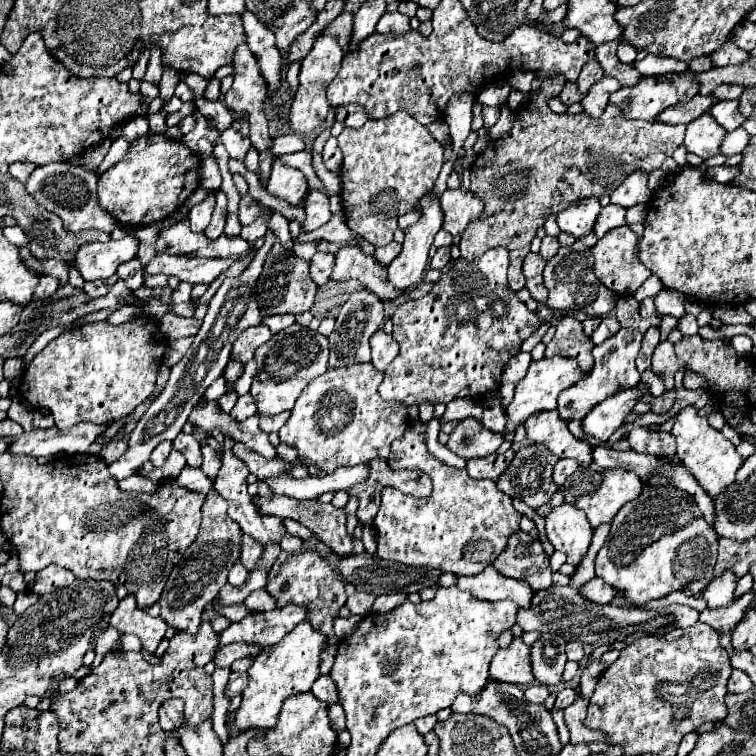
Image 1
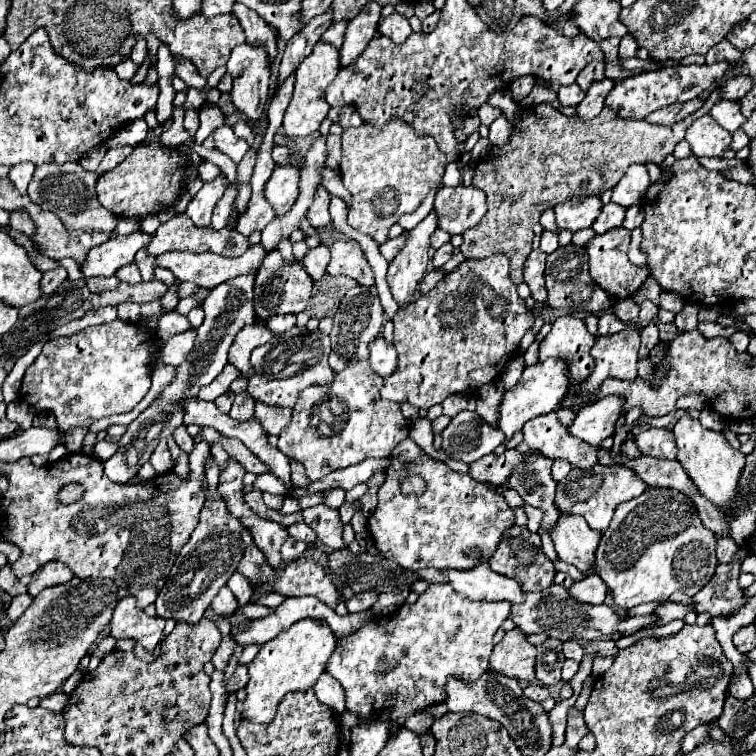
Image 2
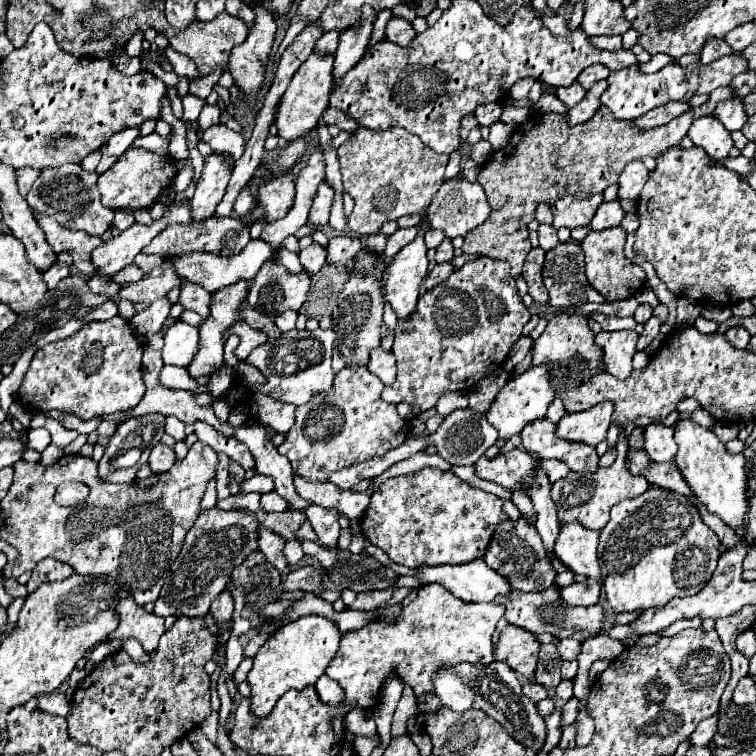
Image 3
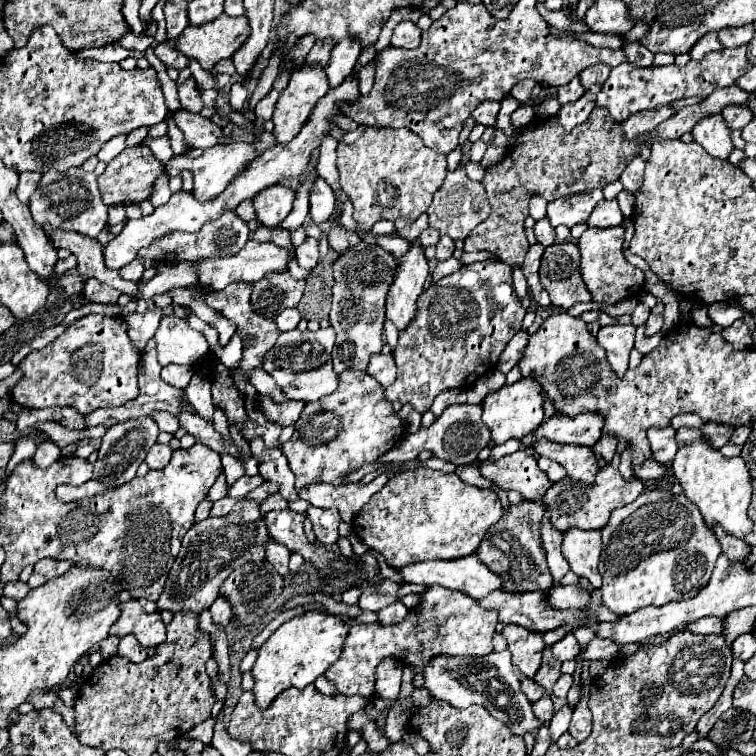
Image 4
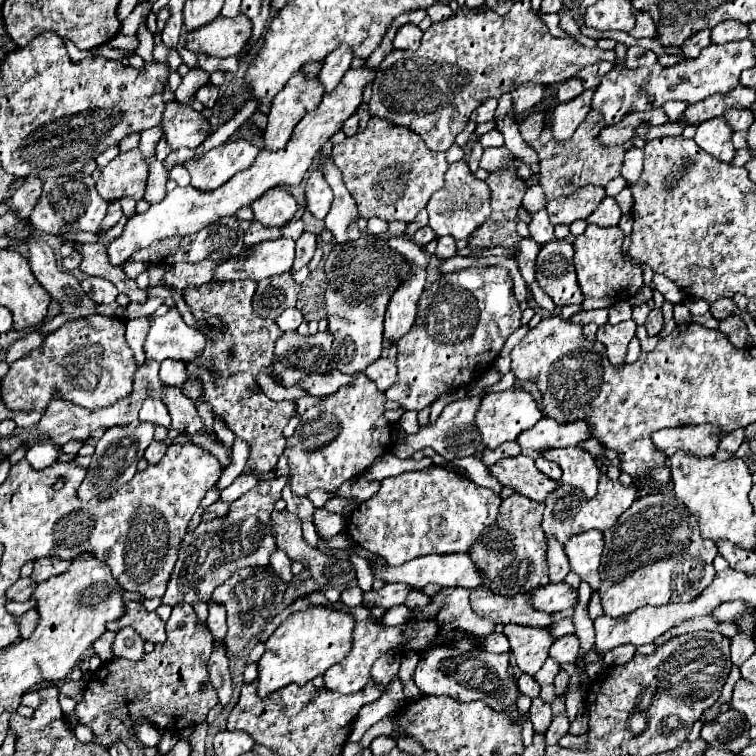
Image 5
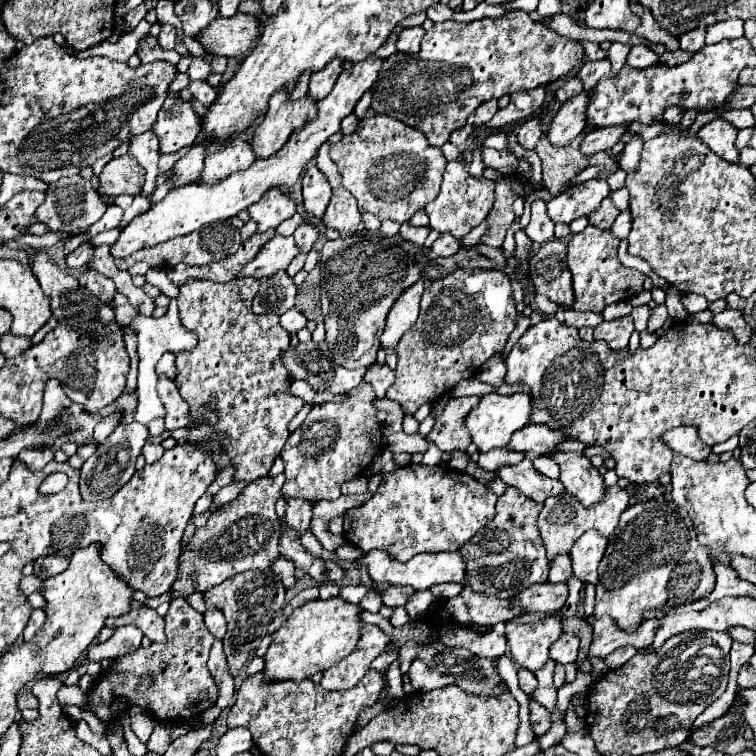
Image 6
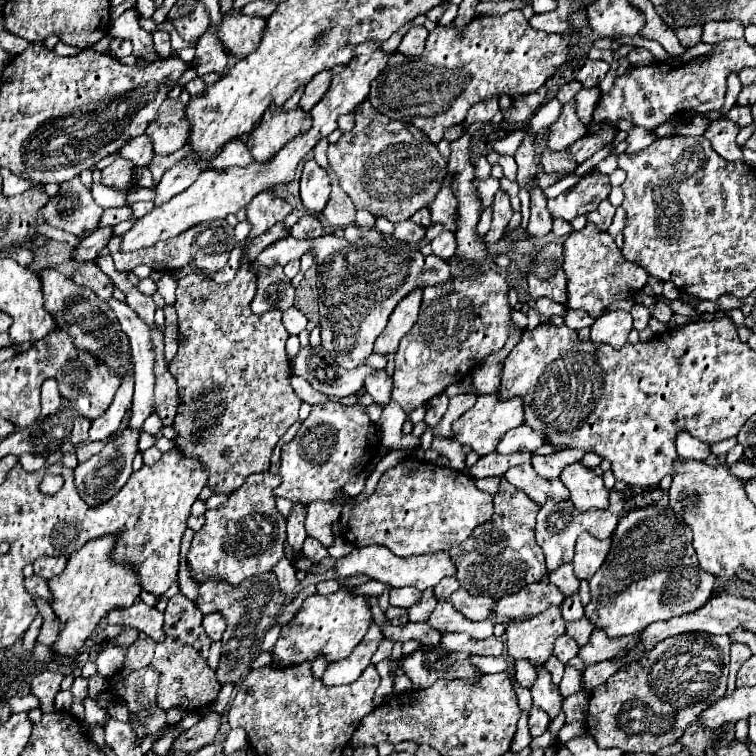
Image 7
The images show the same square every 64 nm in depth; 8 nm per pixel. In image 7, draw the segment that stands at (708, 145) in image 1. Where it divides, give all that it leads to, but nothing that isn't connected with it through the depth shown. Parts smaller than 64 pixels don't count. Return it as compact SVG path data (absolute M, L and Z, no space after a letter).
M720 118L720 120L714 120L708 124L706 132L704 132L704 138L710 140L712 148L724 158L724 160L742 160L742 150L740 146L736 144L736 136L740 132L740 126L734 126L734 122L726 120L726 118Z

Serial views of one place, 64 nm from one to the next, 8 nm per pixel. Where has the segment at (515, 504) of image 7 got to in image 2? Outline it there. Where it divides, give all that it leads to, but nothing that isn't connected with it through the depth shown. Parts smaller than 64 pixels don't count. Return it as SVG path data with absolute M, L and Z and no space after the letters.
M514 526L506 530L506 538L500 542L498 550L494 552L494 558L490 558L490 568L498 574L504 574L508 578L514 578L522 582L526 592L538 592L546 590L554 582L554 564L548 560L548 556L542 550L542 542L538 534L530 534L528 528Z

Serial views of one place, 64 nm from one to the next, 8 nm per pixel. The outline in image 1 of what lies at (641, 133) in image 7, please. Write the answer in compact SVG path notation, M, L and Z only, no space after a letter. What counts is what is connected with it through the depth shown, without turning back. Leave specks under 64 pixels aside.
M634 172L630 178L626 178L626 182L618 190L614 190L612 204L630 208L630 206L636 206L640 202L648 202L650 194L652 192L648 188L648 176Z

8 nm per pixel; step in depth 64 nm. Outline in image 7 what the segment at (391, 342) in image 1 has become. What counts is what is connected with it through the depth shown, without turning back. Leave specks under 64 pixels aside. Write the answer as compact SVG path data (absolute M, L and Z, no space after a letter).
M376 370L366 378L366 390L368 394L376 400L376 404L384 406L390 400L390 390L392 390L392 376L386 370Z

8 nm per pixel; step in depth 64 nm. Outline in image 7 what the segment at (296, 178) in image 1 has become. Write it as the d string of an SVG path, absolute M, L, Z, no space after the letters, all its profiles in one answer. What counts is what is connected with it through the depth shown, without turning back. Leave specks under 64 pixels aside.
M266 190L246 206L246 212L248 222L252 224L250 238L256 238L258 234L264 234L270 226L282 222L292 212L292 206L286 200L278 198L274 192Z

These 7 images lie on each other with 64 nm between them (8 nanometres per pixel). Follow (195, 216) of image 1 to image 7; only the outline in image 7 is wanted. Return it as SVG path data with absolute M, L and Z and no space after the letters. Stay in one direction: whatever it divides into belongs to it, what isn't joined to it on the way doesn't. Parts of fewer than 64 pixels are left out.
M234 138L234 142L228 142L218 156L214 156L208 162L210 170L228 170L234 166L248 166L252 162L252 154L246 148L246 144L240 138Z

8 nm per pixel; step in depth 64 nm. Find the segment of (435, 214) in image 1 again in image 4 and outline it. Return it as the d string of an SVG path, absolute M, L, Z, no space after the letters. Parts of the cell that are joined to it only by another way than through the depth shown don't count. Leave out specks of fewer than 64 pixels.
M412 242L410 250L398 258L394 282L386 296L386 318L390 318L398 330L404 330L416 314L416 300L422 294L428 278L428 260L420 242Z

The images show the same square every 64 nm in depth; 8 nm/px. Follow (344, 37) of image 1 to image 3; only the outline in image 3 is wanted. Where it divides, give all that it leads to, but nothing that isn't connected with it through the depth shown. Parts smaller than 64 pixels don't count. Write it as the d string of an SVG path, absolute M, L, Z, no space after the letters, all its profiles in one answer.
M332 30L328 34L324 34L318 42L316 42L316 48L320 52L326 52L326 54L332 54L338 46L338 38L340 38L340 30Z

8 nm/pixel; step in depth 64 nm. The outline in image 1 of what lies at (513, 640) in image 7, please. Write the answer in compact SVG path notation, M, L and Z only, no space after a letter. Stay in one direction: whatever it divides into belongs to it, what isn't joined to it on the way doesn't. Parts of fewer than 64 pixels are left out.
M514 638L508 650L500 648L490 662L490 680L506 684L532 684L534 674L530 670L530 650L520 640Z

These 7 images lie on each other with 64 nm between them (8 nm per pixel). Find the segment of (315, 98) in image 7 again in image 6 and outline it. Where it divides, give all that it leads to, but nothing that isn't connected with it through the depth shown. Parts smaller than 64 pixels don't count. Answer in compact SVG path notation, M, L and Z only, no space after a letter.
M334 58L330 60L322 70L318 70L318 74L314 72L312 74L312 80L310 80L310 90L308 94L316 100L320 98L326 98L326 94L330 94L330 90L334 88L334 82L338 80L338 76L342 74L342 64L344 64L344 58Z

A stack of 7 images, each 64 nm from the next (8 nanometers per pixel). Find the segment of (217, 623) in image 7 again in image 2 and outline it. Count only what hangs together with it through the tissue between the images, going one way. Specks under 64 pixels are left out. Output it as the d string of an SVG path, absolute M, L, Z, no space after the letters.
M224 586L224 588L218 592L218 596L214 598L212 608L214 608L216 614L220 614L220 616L224 616L224 618L230 618L230 614L238 608L238 600L236 600L236 596L232 594L232 590L230 590L228 586Z

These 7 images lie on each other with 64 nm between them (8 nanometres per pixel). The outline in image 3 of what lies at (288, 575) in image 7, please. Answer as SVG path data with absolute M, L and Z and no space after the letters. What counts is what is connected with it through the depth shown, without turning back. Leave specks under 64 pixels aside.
M258 526L258 548L266 556L266 560L274 568L278 568L280 572L284 572L286 566L288 566L286 564L286 558L284 558L284 552L282 552L284 542L286 540L280 534L274 534L272 530L268 530L264 526Z

